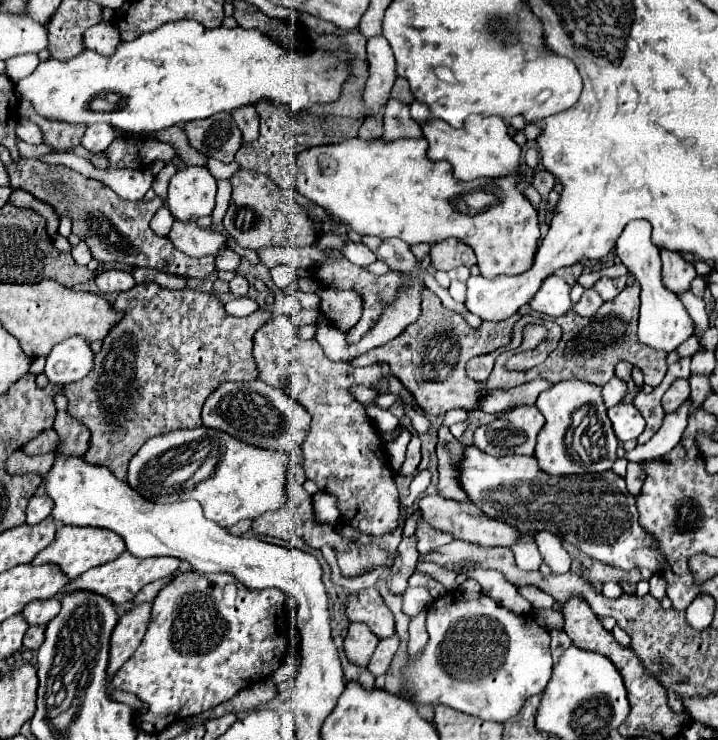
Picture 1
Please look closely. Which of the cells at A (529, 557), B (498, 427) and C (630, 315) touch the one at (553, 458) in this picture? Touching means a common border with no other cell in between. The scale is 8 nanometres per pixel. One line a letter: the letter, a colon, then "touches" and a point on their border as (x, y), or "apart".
A: apart
B: touches (541, 428)
C: touches (587, 381)

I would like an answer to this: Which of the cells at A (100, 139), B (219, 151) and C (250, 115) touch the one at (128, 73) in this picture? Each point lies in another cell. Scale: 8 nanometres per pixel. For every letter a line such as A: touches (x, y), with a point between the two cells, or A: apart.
A: touches (101, 122)
B: touches (207, 117)
C: touches (241, 106)

